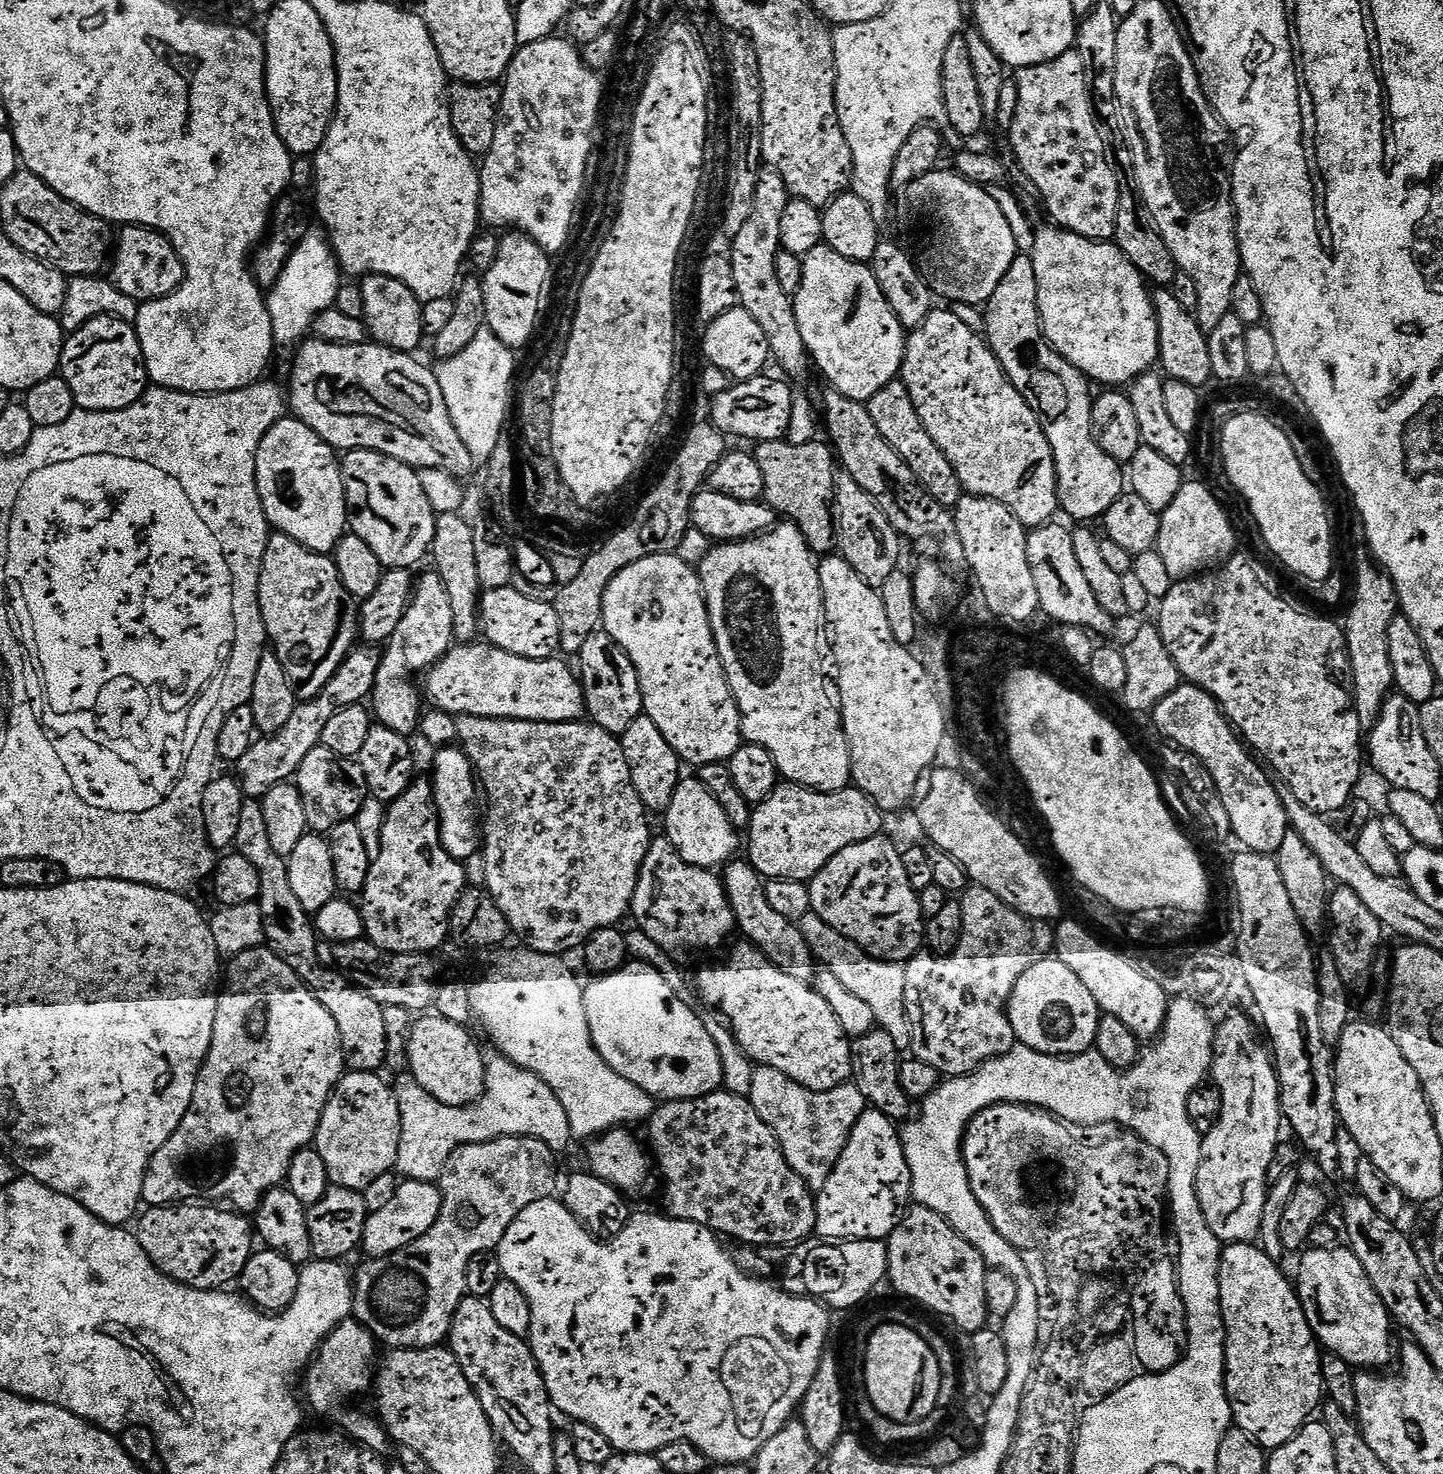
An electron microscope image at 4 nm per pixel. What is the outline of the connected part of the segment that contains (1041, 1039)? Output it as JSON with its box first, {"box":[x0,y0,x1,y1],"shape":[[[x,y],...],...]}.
{"box":[1008,958,1101,1056],"shape":[[[1045,958],[1030,966],[1030,970],[1026,970],[1022,978],[1018,978],[1018,986],[1014,986],[1014,994],[1008,1003],[1010,1026],[1014,1026],[1017,1041],[1023,1047],[1033,1048],[1035,1052],[1047,1056],[1076,1056],[1080,1052],[1089,1051],[1096,1043],[1101,1015],[1098,1002],[1094,1002],[1094,994],[1086,990],[1082,978],[1078,978],[1078,974],[1070,970],[1070,966],[1055,958]]]}

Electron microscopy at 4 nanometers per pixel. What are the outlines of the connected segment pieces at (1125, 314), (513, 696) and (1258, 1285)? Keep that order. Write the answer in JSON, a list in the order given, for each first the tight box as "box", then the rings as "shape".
[{"box":[1030,227,1160,386],"shape":[[[1051,227],[1035,229],[1030,253],[1038,282],[1038,310],[1044,337],[1063,360],[1073,364],[1089,381],[1104,384],[1100,386],[1131,385],[1144,372],[1153,371],[1160,358],[1156,305],[1144,275],[1115,242],[1087,240],[1067,228]]]},{"box":[424,642,586,724],"shape":[[[466,642],[463,644],[455,645],[449,649],[447,655],[443,657],[433,667],[429,669],[425,675],[426,686],[424,685],[425,695],[431,700],[430,704],[435,708],[440,708],[444,712],[448,712],[455,716],[474,716],[474,717],[502,717],[506,720],[526,720],[526,721],[548,721],[551,724],[573,723],[579,721],[586,712],[584,690],[580,684],[579,677],[569,668],[569,666],[559,657],[552,657],[550,659],[526,659],[520,655],[510,654],[501,648],[494,647],[486,642]]]},{"box":[1220,1243,1325,1450],"shape":[[[1255,1243],[1251,1244],[1230,1244],[1220,1253],[1220,1313],[1224,1319],[1224,1389],[1228,1395],[1228,1401],[1232,1407],[1232,1418],[1235,1427],[1246,1430],[1250,1438],[1254,1438],[1266,1450],[1280,1448],[1290,1438],[1300,1433],[1300,1429],[1313,1419],[1312,1411],[1321,1407],[1325,1399],[1324,1373],[1322,1371],[1322,1348],[1316,1336],[1312,1332],[1310,1322],[1306,1322],[1304,1307],[1300,1301],[1300,1295],[1296,1293],[1293,1281],[1284,1277],[1281,1265],[1270,1259]]]}]

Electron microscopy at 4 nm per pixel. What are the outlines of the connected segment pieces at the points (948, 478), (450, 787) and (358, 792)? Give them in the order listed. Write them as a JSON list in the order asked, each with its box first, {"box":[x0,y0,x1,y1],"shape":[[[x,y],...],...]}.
[{"box":[866,379,965,509],"shape":[[[903,379],[892,380],[878,394],[874,394],[866,402],[870,410],[870,418],[874,418],[882,438],[898,450],[902,462],[914,470],[918,482],[928,491],[936,502],[942,502],[946,509],[955,509],[959,500],[965,496],[965,490],[954,466],[950,466],[950,458],[942,454],[938,442],[930,438],[930,430],[922,426],[922,418],[918,418],[918,410],[914,406],[914,398],[910,398],[910,390],[906,390]]]},{"box":[430,746,482,862],"shape":[[[445,746],[435,753],[436,757],[432,760],[432,776],[430,783],[432,786],[432,798],[439,821],[440,843],[455,860],[468,862],[468,859],[475,857],[482,848],[482,832],[478,827],[478,812],[476,816],[476,796],[478,800],[478,781],[476,773],[472,771],[472,764],[459,747]]]},{"box":[294,746,369,834],"shape":[[[322,746],[310,750],[302,758],[302,766],[296,771],[294,783],[302,800],[302,810],[306,812],[309,829],[316,834],[326,834],[338,822],[356,820],[364,808],[364,800],[369,799],[366,778],[362,766],[355,759],[339,756]]]}]

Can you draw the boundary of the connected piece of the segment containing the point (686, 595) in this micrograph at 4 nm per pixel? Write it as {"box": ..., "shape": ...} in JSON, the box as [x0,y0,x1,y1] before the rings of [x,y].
{"box":[602,554,742,765],"shape":[[[665,554],[642,558],[634,566],[626,566],[606,590],[602,628],[626,650],[630,662],[634,662],[642,686],[643,715],[649,716],[654,726],[662,730],[662,738],[670,742],[681,761],[723,765],[738,751],[742,743],[740,711],[718,654],[700,574],[693,565],[691,568],[680,554]]]}

